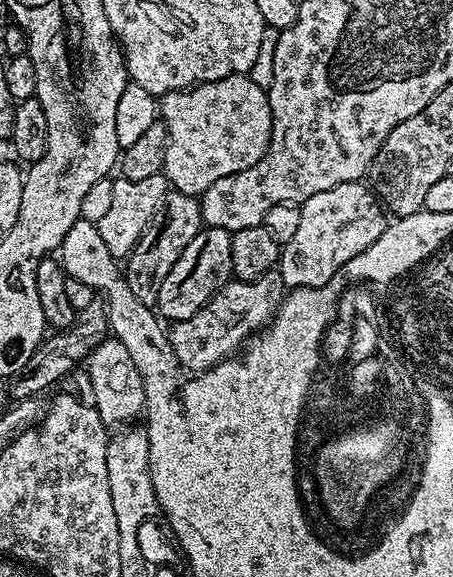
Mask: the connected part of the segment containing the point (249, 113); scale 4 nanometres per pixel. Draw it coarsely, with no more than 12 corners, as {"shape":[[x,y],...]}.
{"shape":[[244,73],[165,94],[165,178],[195,198],[273,126]]}

